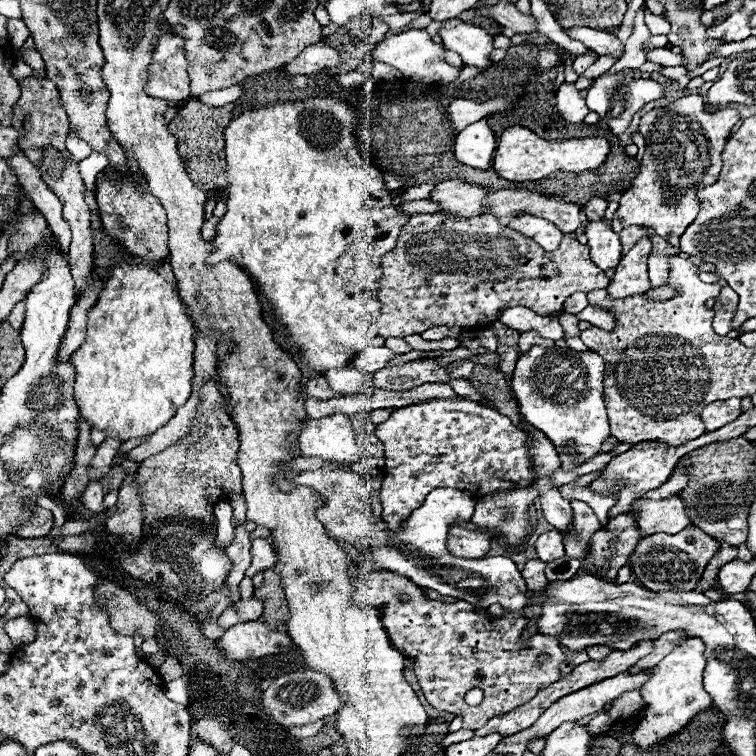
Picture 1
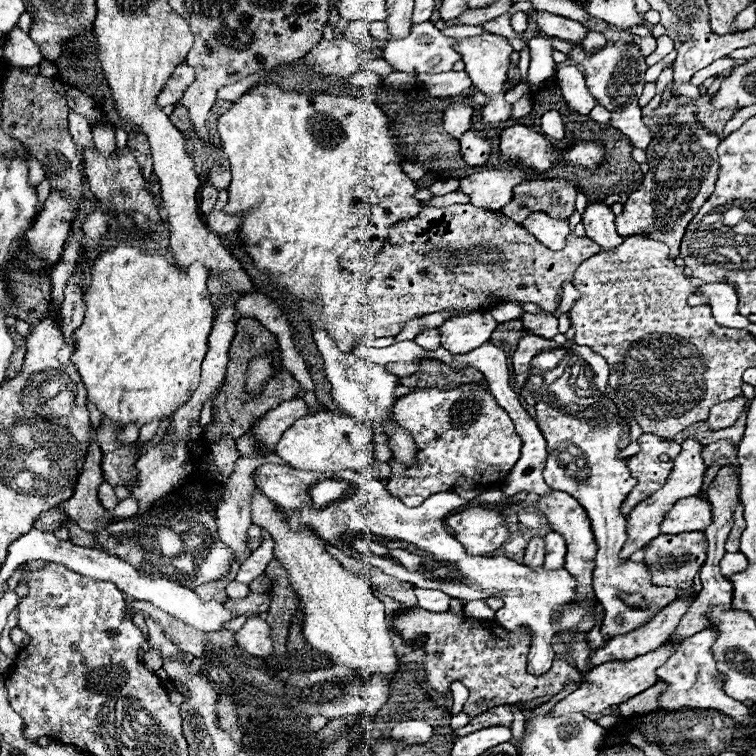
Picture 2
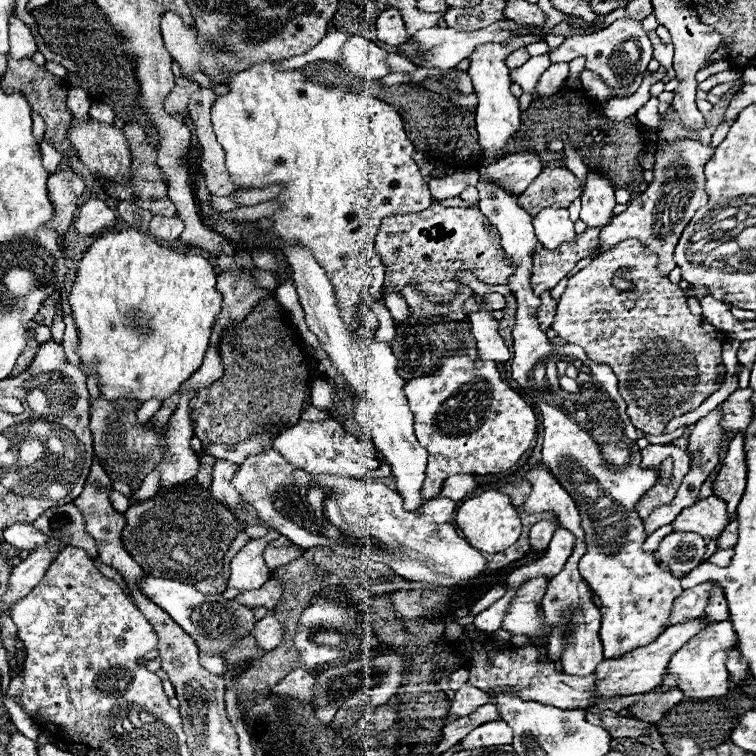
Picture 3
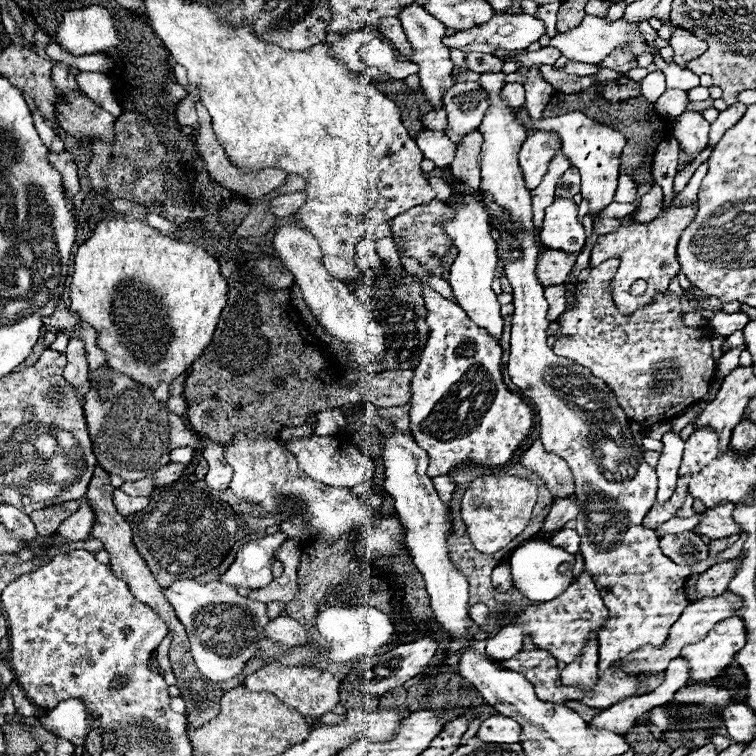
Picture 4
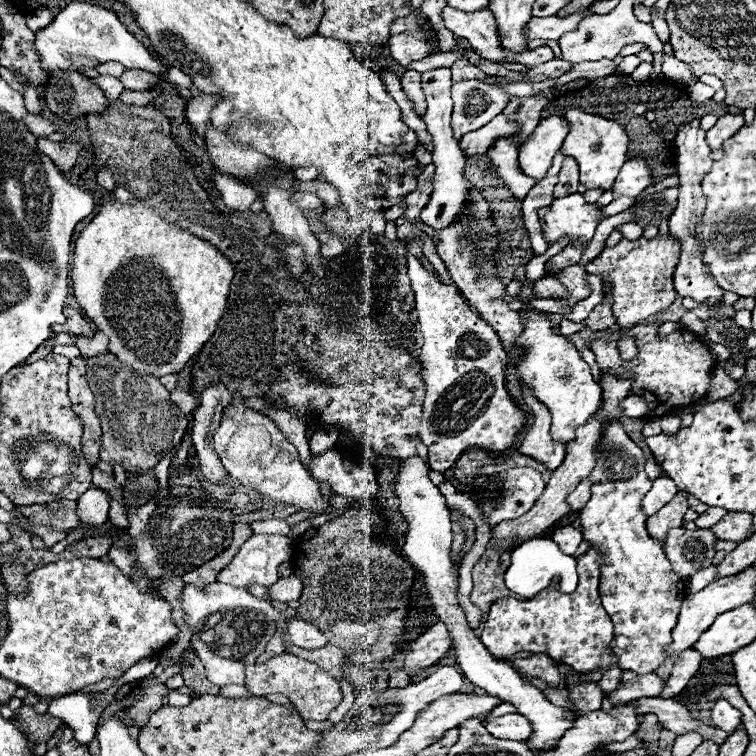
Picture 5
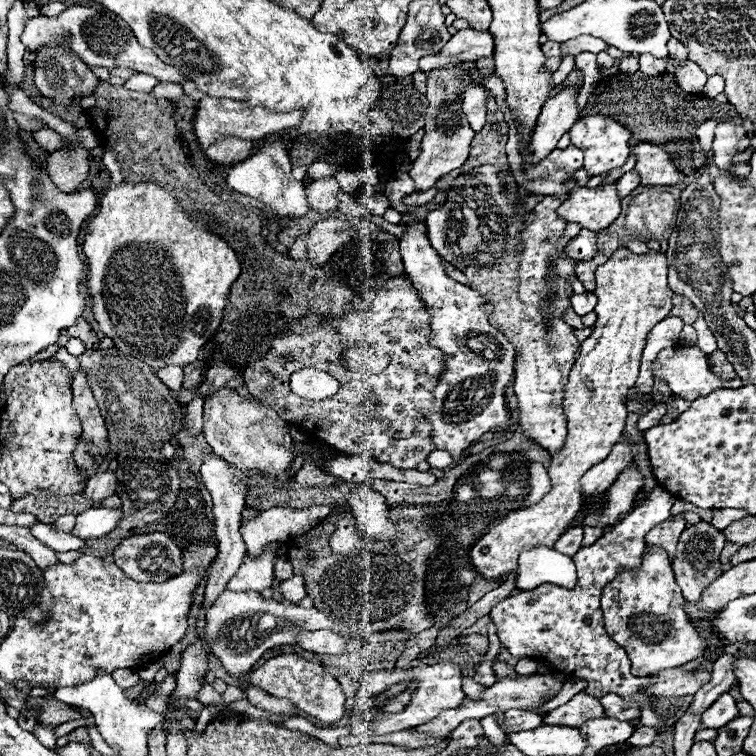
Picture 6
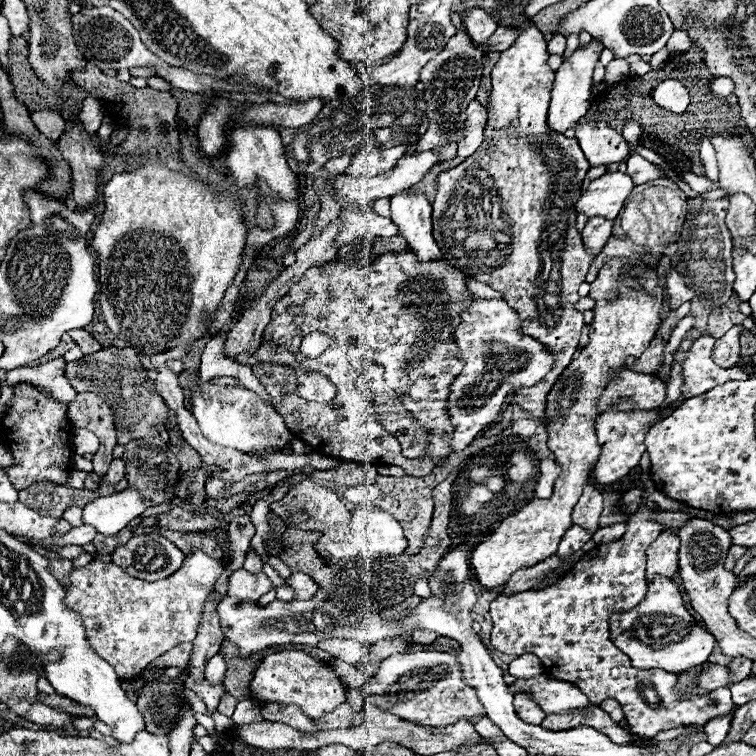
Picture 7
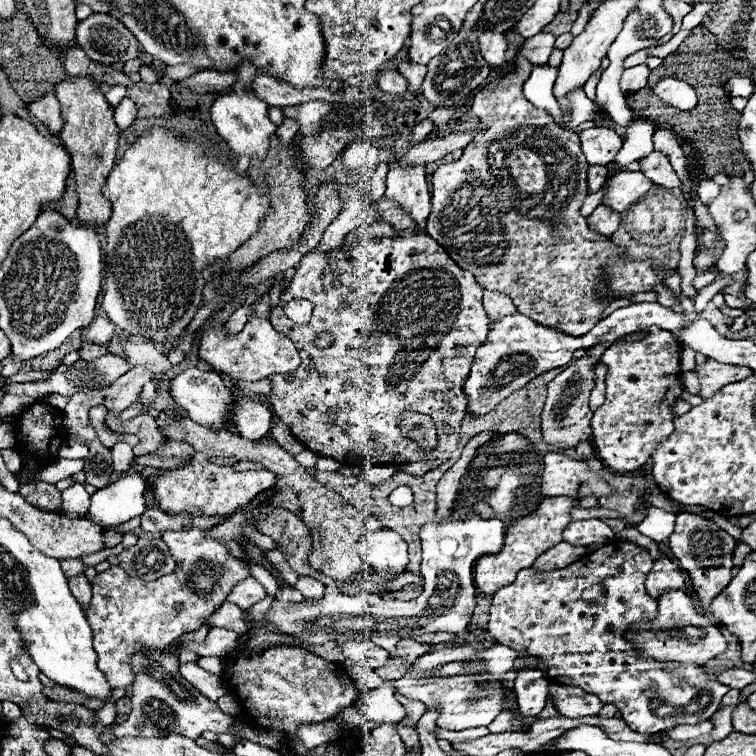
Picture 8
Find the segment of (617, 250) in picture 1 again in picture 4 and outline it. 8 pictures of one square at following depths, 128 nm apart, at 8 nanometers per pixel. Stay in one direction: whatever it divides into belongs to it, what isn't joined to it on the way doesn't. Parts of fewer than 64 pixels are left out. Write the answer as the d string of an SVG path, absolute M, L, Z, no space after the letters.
M518 110L518 118L522 120L526 130L550 130L562 138L562 152L568 156L570 164L576 166L582 174L582 198L588 200L588 214L596 218L608 204L614 202L614 194L618 188L618 168L620 168L620 152L626 144L624 136L612 128L606 128L582 112L568 112L564 116L546 118L546 120L526 120L526 112Z

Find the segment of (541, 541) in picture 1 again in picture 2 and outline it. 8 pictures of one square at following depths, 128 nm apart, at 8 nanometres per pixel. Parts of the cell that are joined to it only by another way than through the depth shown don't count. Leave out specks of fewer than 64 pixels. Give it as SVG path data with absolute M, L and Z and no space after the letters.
M550 532L544 536L546 542L546 562L544 568L546 570L556 570L564 566L564 556L566 556L566 542L560 534Z

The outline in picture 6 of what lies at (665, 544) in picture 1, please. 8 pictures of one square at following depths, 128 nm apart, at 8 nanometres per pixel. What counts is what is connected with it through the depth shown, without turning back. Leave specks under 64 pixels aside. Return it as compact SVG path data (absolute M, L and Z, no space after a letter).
M706 522L692 524L680 534L678 552L676 552L674 560L672 560L672 570L674 570L676 582L682 588L682 594L684 594L686 600L696 602L700 598L700 592L704 590L704 586L714 582L722 574L718 556L720 556L720 550L724 548L724 544L726 542L724 542L724 536L720 534L720 530L706 524Z

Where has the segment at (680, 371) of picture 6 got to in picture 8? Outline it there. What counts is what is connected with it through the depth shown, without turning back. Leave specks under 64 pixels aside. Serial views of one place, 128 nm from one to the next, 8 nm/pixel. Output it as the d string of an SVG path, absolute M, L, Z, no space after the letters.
M706 358L706 362L696 364L694 372L698 374L700 380L700 396L710 398L720 386L726 386L728 382L740 382L740 378L748 378L752 370L742 368L742 366L732 366L732 364L720 364L712 358Z

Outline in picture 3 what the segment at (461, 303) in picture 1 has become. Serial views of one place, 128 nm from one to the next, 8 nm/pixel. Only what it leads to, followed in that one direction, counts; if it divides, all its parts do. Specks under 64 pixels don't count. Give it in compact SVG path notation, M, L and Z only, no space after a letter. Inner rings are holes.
M432 204L420 214L386 218L376 236L376 254L386 272L380 298L382 304L386 290L402 294L404 286L412 284L412 278L416 278L416 290L424 292L428 302L448 304L460 288L456 272L472 272L488 286L508 284L508 278L516 272L502 250L498 234L488 230L488 220L478 208L446 208L442 204ZM586 230L576 234L576 240L566 242L556 250L536 246L532 254L532 290L536 296L550 292L574 266L586 256L596 256L600 252L598 230Z

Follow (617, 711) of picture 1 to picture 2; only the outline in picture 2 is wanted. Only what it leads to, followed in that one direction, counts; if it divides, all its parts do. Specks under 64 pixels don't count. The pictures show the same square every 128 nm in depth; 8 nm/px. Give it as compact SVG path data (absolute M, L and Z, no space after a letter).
M662 684L650 686L648 690L636 694L636 696L630 698L628 702L620 704L620 706L618 706L618 716L635 717L648 712L648 710L658 708L656 702L658 702L658 696L660 696L660 694L662 694Z

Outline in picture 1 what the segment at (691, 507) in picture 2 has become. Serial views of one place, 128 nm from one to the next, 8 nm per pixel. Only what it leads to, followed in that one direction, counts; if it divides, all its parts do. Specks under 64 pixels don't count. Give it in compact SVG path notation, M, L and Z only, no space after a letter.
M678 496L664 500L638 498L632 502L628 512L636 512L638 530L642 536L666 532L676 534L690 526L690 518L684 512L684 504Z

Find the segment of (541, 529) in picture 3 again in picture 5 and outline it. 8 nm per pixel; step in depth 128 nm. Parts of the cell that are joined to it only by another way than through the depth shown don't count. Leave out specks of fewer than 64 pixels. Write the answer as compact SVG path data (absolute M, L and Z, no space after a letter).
M582 480L582 482L578 484L578 488L576 488L574 492L568 494L566 502L570 504L570 512L578 512L578 510L582 510L582 506L584 506L584 504L588 502L588 498L590 498L590 486L592 486L592 482Z

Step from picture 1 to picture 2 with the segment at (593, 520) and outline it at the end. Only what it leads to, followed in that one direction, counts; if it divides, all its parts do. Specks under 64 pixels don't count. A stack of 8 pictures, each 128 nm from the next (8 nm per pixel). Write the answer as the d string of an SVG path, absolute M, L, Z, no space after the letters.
M552 490L544 498L540 498L538 508L546 514L552 530L562 534L564 540L566 540L568 554L566 554L564 568L578 580L578 594L586 594L586 596L594 598L594 594L592 594L592 572L594 572L594 558L596 558L596 552L598 552L598 544L596 544L596 538L594 538L594 532L592 532L590 518L586 516L584 508L570 494L556 492L556 490Z

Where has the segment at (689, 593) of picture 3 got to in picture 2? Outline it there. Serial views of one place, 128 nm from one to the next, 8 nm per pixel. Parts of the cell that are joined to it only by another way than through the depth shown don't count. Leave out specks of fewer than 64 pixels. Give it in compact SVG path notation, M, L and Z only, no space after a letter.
M686 600L674 602L666 608L662 608L660 614L656 614L646 626L640 626L624 636L612 638L604 648L590 654L590 660L588 660L590 668L600 666L604 662L616 662L616 660L626 662L636 656L656 650L660 644L664 644L668 640L668 636L678 626L680 618L688 612L688 608L690 608L690 602L686 602Z

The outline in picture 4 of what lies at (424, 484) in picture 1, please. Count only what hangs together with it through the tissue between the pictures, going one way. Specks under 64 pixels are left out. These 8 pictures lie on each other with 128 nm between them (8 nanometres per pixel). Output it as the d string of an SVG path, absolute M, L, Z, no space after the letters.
M422 286L422 298L428 308L426 322L430 326L430 338L410 382L410 430L416 444L430 454L428 476L446 476L464 462L480 466L502 466L510 462L514 450L520 448L532 430L532 408L506 388L500 370L502 348L486 330L476 328L458 304L452 304L428 286Z

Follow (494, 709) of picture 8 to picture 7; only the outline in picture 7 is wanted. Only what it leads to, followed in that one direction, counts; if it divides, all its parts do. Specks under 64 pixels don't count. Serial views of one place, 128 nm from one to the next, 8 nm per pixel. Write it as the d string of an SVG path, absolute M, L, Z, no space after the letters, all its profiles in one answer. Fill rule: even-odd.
M426 650L388 656L380 662L378 672L362 686L362 696L378 696L382 700L372 700L372 704L382 708L384 712L424 726L448 726L460 720L468 720L474 724L486 716L484 708L476 700L476 692L460 678L460 666L456 662L456 656L448 652ZM392 696L398 696L400 700L392 702Z

